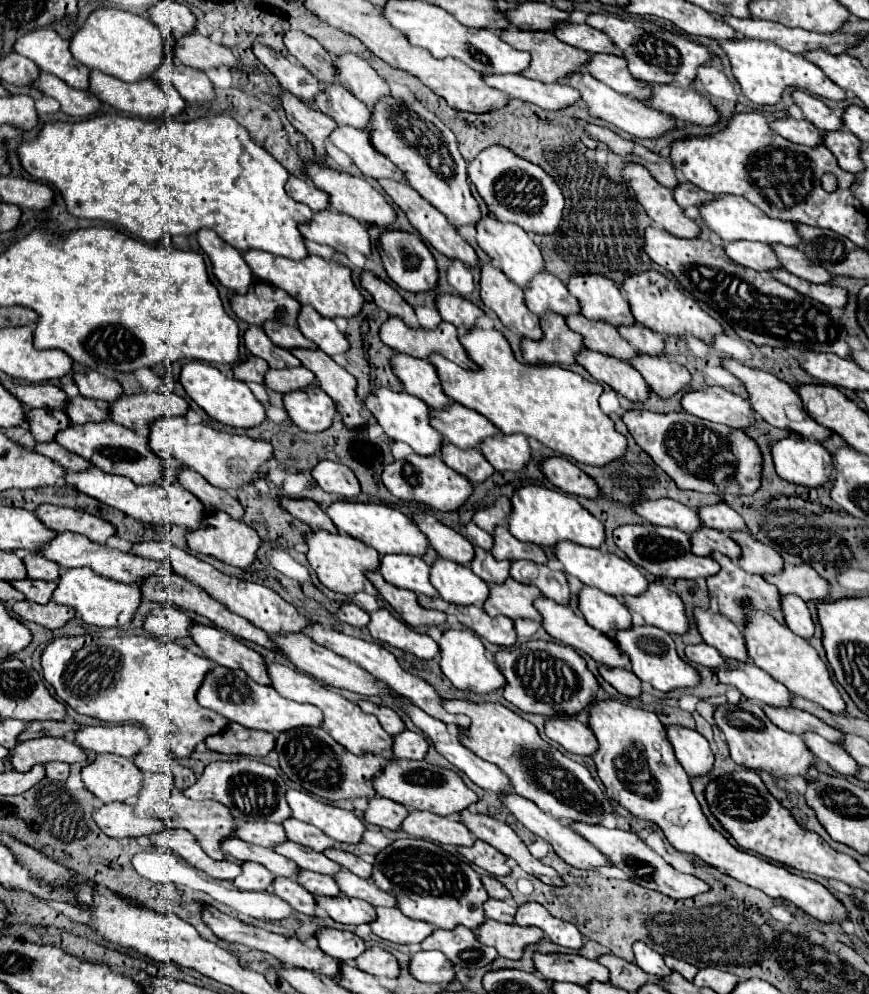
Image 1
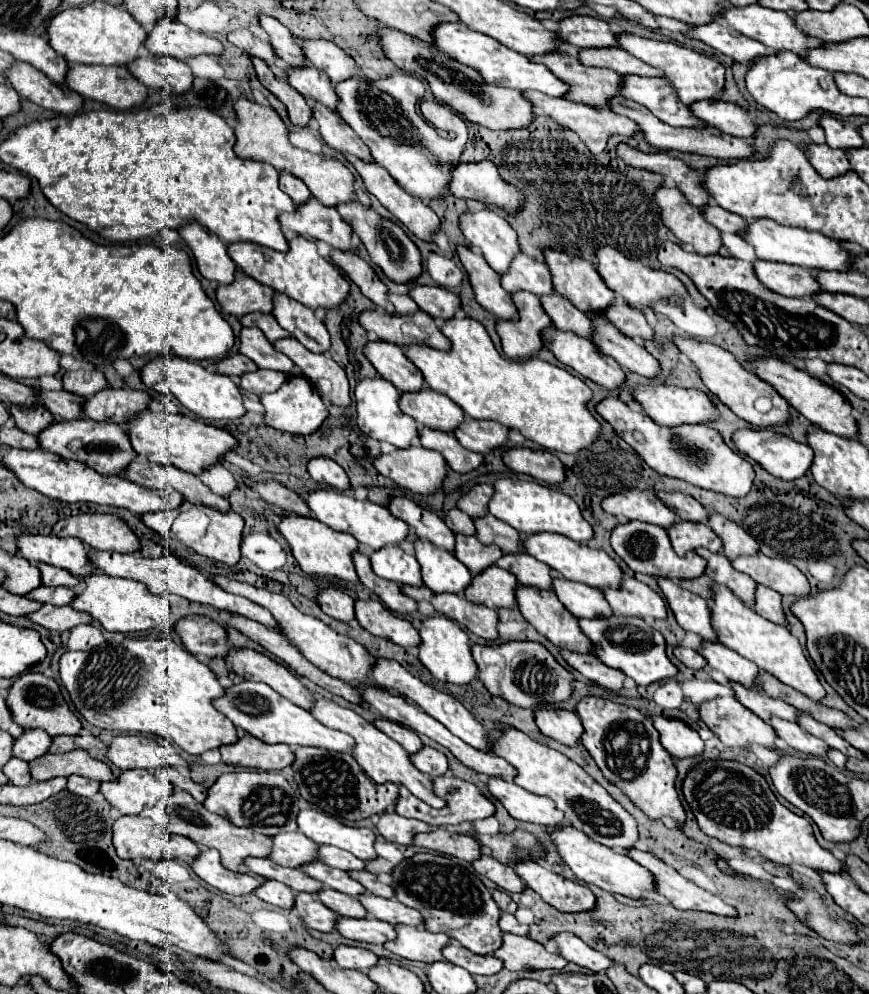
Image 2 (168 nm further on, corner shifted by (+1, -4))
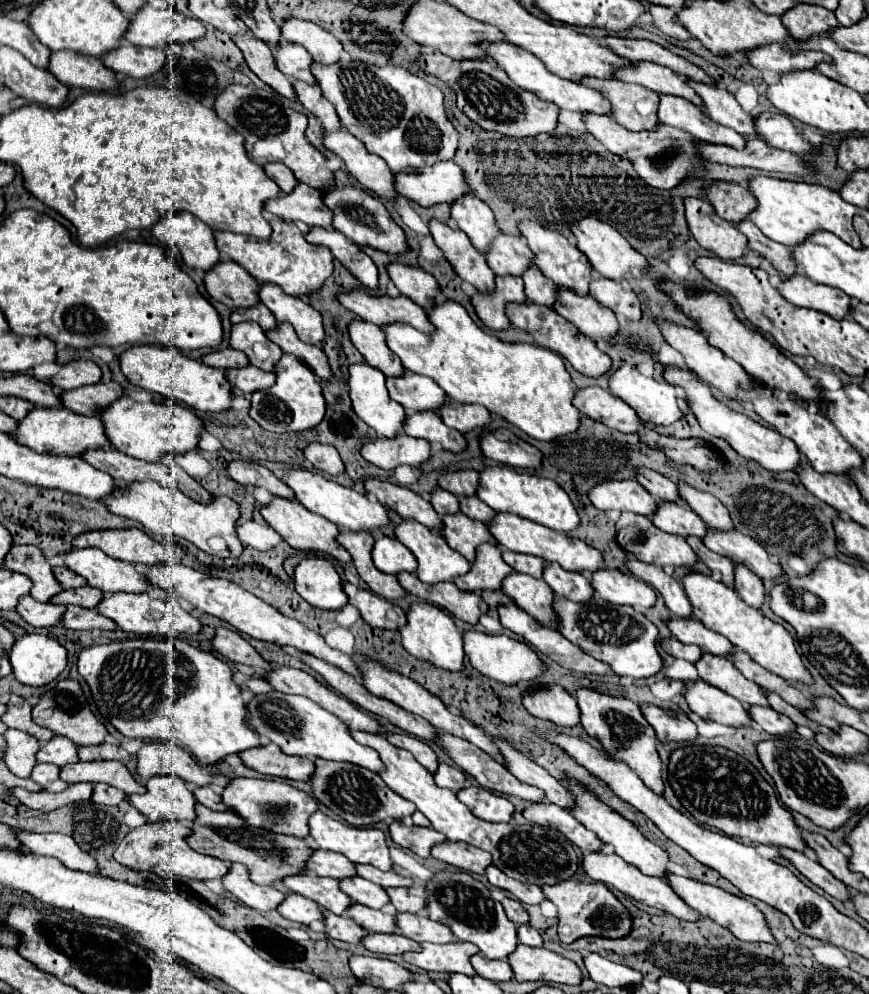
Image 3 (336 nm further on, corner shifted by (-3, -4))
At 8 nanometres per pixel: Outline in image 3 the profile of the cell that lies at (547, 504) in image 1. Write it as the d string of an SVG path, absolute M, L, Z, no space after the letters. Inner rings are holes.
M488 466L480 472L480 488L476 490L476 496L486 502L496 512L512 512L516 516L528 518L532 522L538 522L546 528L558 530L558 532L572 532L578 528L580 518L568 498L568 494L552 480L528 472L516 472L508 466Z

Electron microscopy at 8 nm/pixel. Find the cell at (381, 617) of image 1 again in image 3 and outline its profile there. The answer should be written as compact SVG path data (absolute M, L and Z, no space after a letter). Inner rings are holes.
M342 580L342 588L348 596L348 602L360 610L360 616L374 628L390 628L392 630L392 620L388 620L388 614L394 612L398 614L398 626L404 626L406 624L406 616L402 612L400 606L396 606L394 602L390 600L384 600L382 596L370 592L370 590L364 590L364 588L358 588L354 584L348 584L346 580Z

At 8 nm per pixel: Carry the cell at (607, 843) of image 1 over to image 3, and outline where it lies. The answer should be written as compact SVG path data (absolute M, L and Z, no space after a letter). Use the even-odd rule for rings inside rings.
M668 874L668 880L670 880L670 886L672 890L684 898L684 902L688 906L692 906L694 910L698 910L704 918L710 918L714 920L716 924L728 928L736 938L744 940L744 942L766 942L766 944L778 944L776 938L772 936L768 924L766 924L766 918L764 914L748 900L744 898L738 898L738 896L732 896L716 886L708 886L708 884L702 884L702 882L696 882L696 880L690 880L690 878L682 878L682 876L676 876L676 874Z

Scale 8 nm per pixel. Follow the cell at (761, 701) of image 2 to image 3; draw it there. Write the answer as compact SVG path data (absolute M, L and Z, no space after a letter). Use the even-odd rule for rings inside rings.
M702 654L702 658L694 666L702 680L706 680L708 684L734 696L744 706L750 706L750 704L768 706L764 690L760 690L754 682L744 678L728 658Z

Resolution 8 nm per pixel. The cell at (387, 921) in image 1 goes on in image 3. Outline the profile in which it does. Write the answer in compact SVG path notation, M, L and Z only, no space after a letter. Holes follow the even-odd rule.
M470 942L456 944L420 944L422 952L406 952L404 960L424 970L444 972L444 974L466 974L476 976L476 970L470 964L470 958L478 954L478 948Z

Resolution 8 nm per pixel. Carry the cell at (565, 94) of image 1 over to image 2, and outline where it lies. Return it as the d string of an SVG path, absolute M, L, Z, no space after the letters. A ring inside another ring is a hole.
M524 92L528 96L528 100L532 100L532 106L542 112L544 116L556 120L560 126L564 128L570 128L574 132L578 132L580 140L588 146L588 150L592 154L600 154L604 148L606 148L606 142L608 142L608 136L612 134L626 134L626 136L632 136L638 132L638 126L624 118L624 116L618 116L614 114L610 108L588 108L586 104L578 104L578 102L572 102L572 100L566 100L566 98L552 98L552 96L544 96L540 92Z

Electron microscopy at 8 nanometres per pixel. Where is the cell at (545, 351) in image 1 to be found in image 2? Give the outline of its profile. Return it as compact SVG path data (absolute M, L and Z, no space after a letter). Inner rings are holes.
M528 292L512 294L520 312L520 322L498 322L498 334L508 358L530 358L544 348L542 332L552 328L550 316L546 316L540 298Z

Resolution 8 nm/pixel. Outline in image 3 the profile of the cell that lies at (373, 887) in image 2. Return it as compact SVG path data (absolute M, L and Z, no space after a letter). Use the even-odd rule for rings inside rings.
M388 888L386 890L396 912L410 912L410 914L424 914L428 896L420 888Z

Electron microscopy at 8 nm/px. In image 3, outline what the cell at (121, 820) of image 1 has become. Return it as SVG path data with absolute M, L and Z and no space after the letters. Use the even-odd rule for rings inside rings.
M156 822L156 824L146 824L142 828L132 830L116 848L114 858L132 868L132 870L140 870L140 872L152 872L160 878L190 878L190 880L214 880L214 878L222 878L224 872L228 872L228 868L232 864L206 856L206 854L198 854L196 850L192 850L186 842L186 838L192 834L192 828L182 824L182 822Z

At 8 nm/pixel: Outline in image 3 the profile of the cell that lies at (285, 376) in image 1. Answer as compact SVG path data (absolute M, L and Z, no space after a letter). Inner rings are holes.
M244 366L244 368L228 368L226 370L226 380L240 388L244 394L252 394L256 390L270 388L276 382L276 376L272 372L264 372L256 366Z

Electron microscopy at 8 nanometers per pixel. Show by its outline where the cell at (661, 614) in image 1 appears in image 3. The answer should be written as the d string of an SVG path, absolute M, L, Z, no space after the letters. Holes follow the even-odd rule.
M600 568L600 572L592 574L592 588L602 600L628 604L638 612L646 612L656 602L656 594L646 582L610 568Z

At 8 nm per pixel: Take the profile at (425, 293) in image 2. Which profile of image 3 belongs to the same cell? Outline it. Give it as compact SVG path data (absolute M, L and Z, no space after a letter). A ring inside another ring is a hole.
M390 262L386 270L388 270L390 280L396 284L396 288L404 296L414 300L424 310L434 306L434 296L440 292L440 288L432 274L428 274L422 268L412 268L400 262Z

